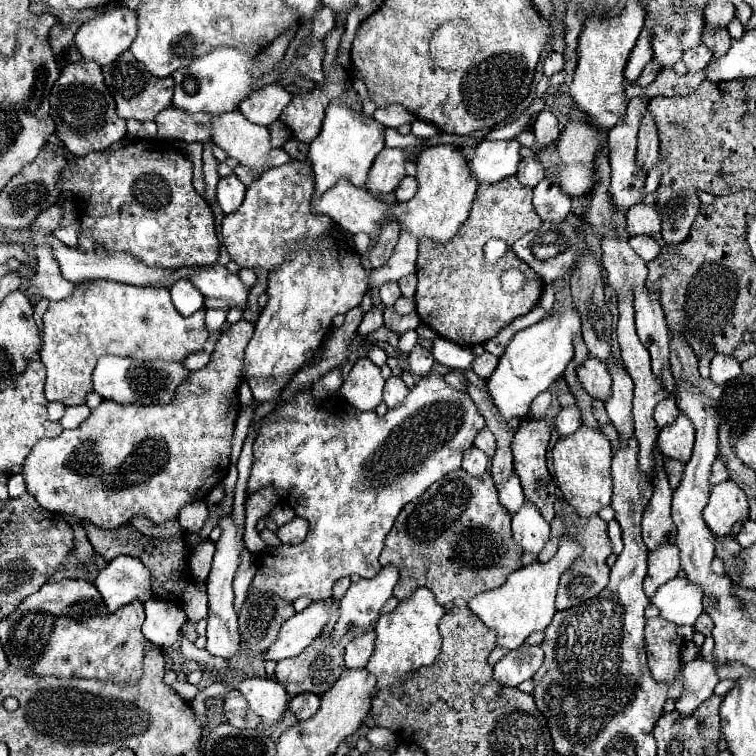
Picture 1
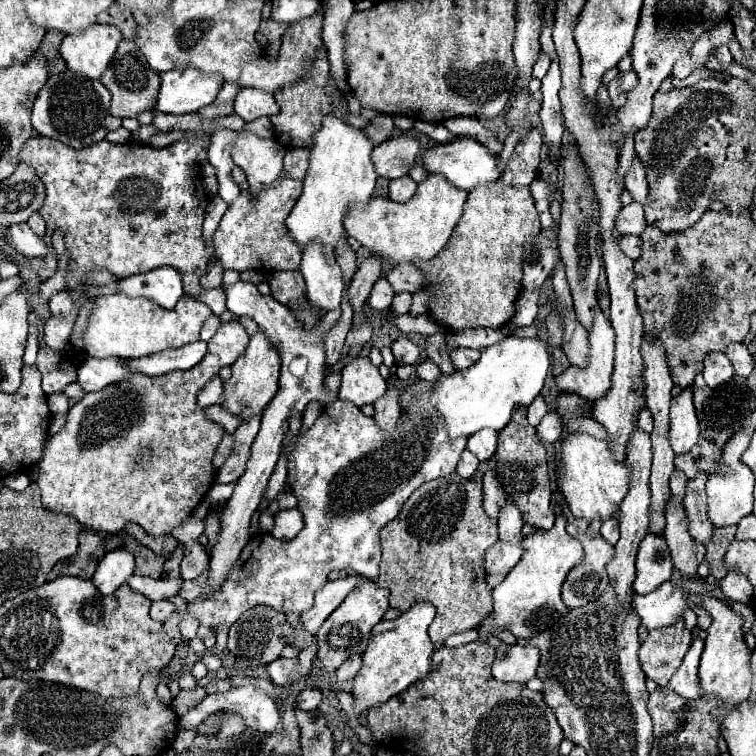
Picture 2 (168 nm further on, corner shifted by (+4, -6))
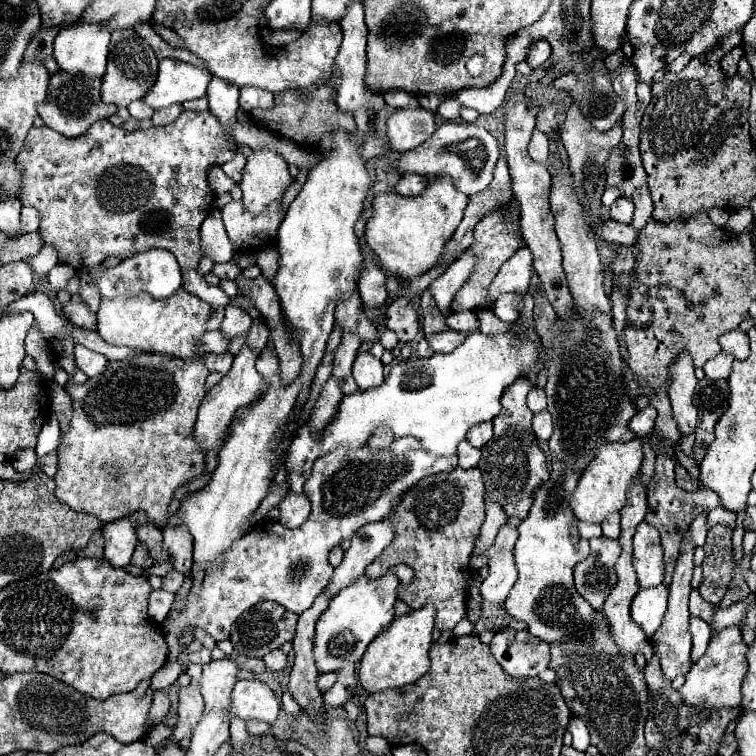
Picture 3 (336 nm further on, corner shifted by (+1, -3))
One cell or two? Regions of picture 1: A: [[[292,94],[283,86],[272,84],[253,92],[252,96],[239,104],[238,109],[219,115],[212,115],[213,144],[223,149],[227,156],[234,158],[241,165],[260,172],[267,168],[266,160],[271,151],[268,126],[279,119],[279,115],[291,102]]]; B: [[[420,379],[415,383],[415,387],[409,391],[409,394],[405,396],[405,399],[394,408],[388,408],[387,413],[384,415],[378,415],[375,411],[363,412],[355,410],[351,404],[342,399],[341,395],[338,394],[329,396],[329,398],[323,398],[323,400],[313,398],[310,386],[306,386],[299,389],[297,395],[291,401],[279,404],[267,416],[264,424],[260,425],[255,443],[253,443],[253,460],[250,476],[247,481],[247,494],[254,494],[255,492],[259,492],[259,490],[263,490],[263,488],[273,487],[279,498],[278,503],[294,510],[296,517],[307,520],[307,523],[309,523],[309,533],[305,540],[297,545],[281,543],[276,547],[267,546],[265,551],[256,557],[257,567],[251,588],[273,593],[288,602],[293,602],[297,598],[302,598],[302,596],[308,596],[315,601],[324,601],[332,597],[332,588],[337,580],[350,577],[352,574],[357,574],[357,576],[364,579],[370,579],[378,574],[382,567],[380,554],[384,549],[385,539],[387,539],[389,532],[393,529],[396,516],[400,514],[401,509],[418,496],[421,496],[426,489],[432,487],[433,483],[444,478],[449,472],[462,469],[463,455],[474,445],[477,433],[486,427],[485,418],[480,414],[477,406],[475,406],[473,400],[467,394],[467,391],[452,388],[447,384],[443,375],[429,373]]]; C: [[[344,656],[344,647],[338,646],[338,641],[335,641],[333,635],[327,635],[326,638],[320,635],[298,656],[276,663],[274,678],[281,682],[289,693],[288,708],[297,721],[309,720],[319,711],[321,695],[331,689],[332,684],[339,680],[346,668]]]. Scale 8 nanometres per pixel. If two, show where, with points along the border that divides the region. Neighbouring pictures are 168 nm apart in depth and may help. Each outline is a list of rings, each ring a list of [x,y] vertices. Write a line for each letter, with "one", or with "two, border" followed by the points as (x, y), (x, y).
A: two, border (237, 109), (254, 123), (267, 127)
B: one
C: two, border (290, 697), (303, 692), (315, 693), (319, 697)

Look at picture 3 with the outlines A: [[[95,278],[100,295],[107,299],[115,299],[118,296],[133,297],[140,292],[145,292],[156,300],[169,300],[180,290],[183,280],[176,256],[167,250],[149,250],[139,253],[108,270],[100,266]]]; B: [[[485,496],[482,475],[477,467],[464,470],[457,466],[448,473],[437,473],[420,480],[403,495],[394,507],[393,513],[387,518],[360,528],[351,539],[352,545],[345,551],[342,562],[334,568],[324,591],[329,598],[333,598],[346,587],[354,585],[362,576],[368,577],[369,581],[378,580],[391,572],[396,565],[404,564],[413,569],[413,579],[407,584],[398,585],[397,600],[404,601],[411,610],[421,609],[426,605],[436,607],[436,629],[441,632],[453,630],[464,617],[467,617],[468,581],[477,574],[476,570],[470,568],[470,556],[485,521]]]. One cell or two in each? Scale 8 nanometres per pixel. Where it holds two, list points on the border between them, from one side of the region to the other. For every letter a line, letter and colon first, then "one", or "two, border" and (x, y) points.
A: one
B: two, border (392, 513), (393, 538), (381, 551), (379, 557), (366, 569), (365, 575)

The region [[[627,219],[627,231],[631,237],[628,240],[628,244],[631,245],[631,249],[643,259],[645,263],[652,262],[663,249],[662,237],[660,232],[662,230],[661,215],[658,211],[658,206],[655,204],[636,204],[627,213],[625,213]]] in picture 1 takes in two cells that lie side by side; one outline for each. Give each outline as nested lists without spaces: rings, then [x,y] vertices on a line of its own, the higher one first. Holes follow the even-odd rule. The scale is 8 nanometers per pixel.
[[[636,204],[627,213],[627,231],[630,237],[659,236],[662,230],[661,215],[655,204]]]
[[[635,236],[628,240],[628,244],[645,263],[652,262],[663,249],[662,237],[660,236]]]

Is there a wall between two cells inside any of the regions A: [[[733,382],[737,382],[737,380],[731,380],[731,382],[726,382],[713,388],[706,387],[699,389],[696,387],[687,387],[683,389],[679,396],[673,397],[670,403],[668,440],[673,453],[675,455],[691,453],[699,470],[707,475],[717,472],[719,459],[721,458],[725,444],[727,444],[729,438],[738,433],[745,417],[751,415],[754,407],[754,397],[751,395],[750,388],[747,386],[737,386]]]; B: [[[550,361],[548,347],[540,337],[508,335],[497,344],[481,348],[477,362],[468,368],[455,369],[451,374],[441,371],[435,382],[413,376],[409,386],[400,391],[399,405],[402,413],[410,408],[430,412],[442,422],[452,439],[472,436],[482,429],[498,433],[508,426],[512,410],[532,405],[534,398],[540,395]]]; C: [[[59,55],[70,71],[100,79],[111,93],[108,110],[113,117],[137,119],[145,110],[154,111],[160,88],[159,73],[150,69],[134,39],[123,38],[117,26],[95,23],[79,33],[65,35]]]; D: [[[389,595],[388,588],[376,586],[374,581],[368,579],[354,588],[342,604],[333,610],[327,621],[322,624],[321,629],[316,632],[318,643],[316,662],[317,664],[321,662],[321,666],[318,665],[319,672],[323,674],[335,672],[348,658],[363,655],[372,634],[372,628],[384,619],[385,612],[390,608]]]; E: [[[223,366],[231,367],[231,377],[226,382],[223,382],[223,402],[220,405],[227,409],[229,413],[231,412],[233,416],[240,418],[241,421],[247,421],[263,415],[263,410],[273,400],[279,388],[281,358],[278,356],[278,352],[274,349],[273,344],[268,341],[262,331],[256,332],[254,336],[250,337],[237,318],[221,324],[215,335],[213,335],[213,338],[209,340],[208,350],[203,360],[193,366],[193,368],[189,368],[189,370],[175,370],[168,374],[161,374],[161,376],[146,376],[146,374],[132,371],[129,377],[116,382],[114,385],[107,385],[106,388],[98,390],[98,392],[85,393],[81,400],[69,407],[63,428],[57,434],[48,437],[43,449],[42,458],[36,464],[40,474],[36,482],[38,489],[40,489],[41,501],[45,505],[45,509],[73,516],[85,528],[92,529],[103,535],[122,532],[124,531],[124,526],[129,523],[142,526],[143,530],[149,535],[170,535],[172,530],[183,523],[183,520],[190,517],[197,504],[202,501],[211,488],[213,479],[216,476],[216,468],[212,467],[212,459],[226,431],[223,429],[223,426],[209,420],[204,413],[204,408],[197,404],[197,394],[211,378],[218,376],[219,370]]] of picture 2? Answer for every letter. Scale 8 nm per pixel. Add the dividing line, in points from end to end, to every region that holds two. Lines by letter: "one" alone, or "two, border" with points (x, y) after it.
A: two, border (692, 387), (692, 400), (699, 432), (697, 441), (689, 450), (690, 452)
B: one
C: two, border (123, 38), (117, 44), (116, 50), (100, 78)
D: one
E: two, border (250, 337), (246, 347), (231, 366)

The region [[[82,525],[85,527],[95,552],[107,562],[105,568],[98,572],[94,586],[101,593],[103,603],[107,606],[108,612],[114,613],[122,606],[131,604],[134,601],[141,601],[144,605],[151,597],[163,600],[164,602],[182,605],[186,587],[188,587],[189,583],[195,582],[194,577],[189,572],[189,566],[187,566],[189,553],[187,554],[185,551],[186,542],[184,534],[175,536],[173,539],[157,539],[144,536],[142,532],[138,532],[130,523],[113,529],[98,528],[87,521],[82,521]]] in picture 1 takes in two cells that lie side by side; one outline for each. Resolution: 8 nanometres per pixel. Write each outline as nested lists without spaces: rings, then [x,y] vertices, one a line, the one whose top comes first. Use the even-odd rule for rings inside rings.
[[[82,521],[91,545],[99,556],[106,562],[115,560],[118,556],[132,556],[138,558],[151,571],[151,591],[152,597],[164,602],[182,605],[183,594],[189,583],[195,582],[189,566],[187,557],[189,553],[185,551],[185,535],[178,535],[173,539],[157,539],[144,536],[130,523],[113,529],[98,528],[87,521]]]
[[[118,556],[108,561],[94,582],[108,612],[134,601],[144,604],[152,597],[151,571],[138,558]]]

